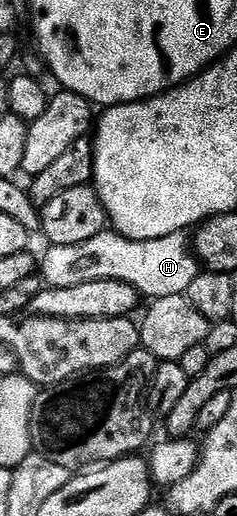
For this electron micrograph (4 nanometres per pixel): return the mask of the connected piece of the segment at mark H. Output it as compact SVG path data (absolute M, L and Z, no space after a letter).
M106 230L95 234L95 238L87 238L87 242L79 242L79 246L49 246L46 249L45 257L39 260L39 272L51 288L83 286L83 282L96 280L122 280L135 286L142 297L154 301L186 295L199 271L199 261L185 232L154 240L132 240Z

